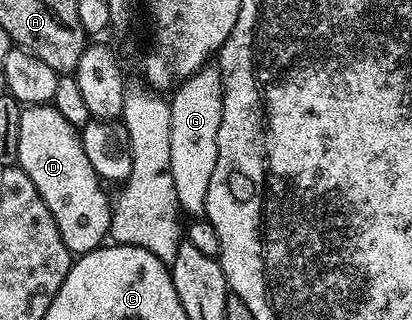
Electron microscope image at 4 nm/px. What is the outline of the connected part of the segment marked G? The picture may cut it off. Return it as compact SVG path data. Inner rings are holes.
M202 67L187 80L172 90L169 110L171 111L171 159L173 178L175 179L175 195L181 204L182 214L193 219L205 217L207 203L207 186L211 184L211 171L215 171L217 158L217 140L219 139L219 123L223 119L223 87L221 86L220 68Z

